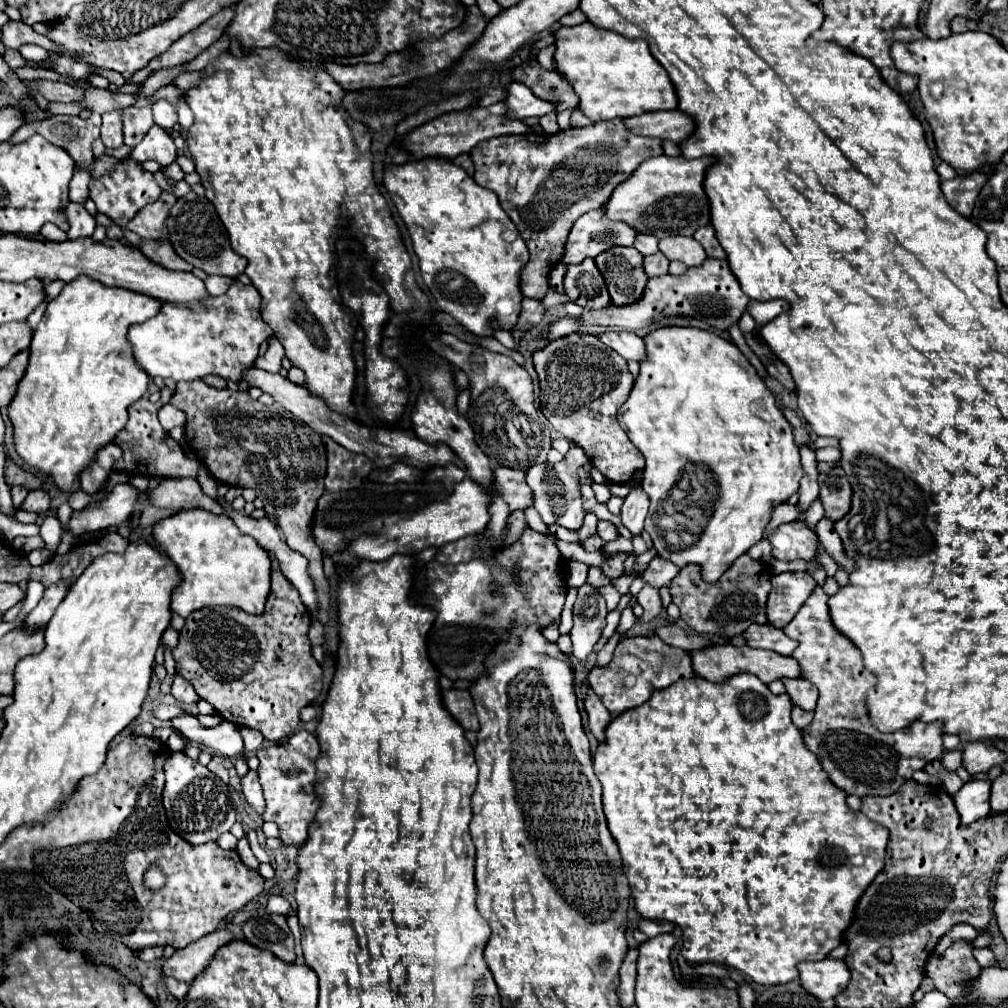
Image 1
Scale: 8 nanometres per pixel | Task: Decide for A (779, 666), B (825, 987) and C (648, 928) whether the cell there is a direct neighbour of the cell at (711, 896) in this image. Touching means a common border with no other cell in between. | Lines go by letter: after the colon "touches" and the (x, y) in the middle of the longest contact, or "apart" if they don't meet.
A: touches (731, 676)
B: touches (806, 960)
C: touches (654, 919)

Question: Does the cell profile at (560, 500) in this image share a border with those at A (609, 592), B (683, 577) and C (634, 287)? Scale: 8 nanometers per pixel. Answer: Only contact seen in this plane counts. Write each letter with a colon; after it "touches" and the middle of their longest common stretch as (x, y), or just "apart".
A: apart
B: apart
C: apart

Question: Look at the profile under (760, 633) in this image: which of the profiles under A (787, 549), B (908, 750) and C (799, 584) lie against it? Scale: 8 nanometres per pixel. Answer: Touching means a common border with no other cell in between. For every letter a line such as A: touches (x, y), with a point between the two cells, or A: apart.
A: apart
B: touches (791, 638)
C: touches (774, 625)

